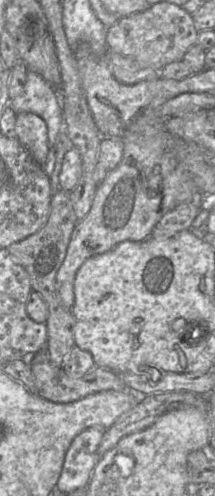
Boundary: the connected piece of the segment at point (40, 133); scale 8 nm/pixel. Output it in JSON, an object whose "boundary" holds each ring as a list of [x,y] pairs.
{"boundary":[[[16,114],[16,139],[26,148],[37,164],[44,170],[48,155],[48,132],[45,121],[36,114]]]}

